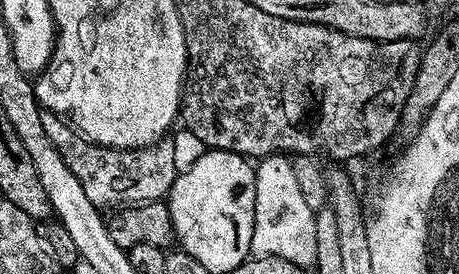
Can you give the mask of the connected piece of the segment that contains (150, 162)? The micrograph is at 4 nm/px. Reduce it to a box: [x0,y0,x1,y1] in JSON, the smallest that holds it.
[41,111,179,210]

